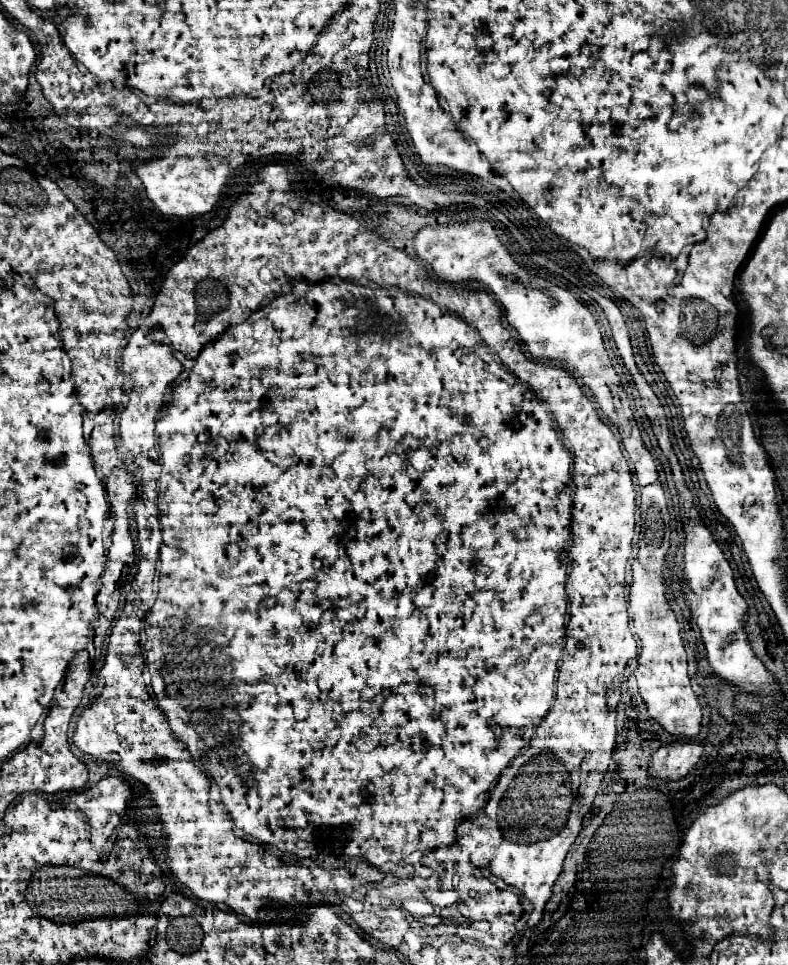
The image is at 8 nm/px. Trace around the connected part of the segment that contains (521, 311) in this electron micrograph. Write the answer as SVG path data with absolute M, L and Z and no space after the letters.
M475 219L465 223L423 227L417 233L413 245L417 255L427 261L441 279L451 283L477 281L483 289L487 289L495 297L495 301L505 307L509 325L517 329L531 357L559 361L569 367L569 371L575 373L575 377L583 381L583 385L591 391L603 417L615 429L619 429L625 451L629 453L635 467L639 491L663 489L659 483L655 461L643 445L637 423L631 417L627 393L611 365L597 321L587 309L587 305L579 303L567 289L561 289L537 275L529 275L517 261L513 261L511 253L499 241L495 229L487 221Z

